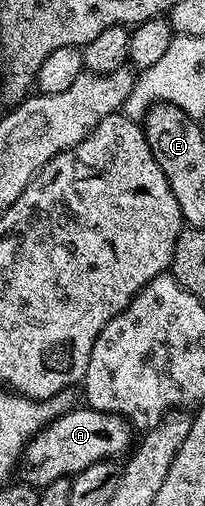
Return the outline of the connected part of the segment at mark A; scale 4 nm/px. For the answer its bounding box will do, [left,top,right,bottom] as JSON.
[20,406,134,488]

